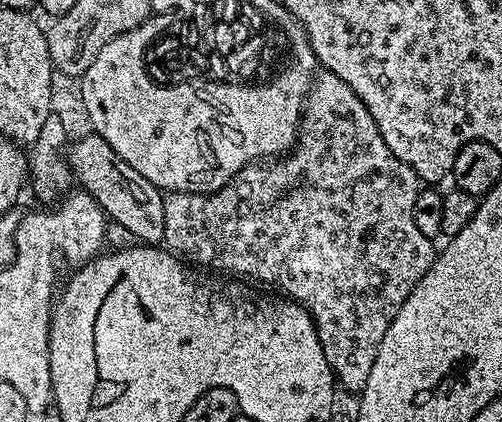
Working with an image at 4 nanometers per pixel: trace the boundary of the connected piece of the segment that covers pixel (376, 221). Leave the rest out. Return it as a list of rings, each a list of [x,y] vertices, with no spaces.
[[[323,71],[312,80],[311,89],[303,103],[303,120],[299,122],[297,140],[286,156],[282,159],[268,160],[266,163],[246,165],[240,173],[233,175],[229,184],[215,193],[169,193],[164,196],[165,233],[162,244],[176,257],[188,262],[196,261],[191,262],[196,266],[208,265],[211,269],[224,269],[227,275],[234,275],[239,279],[264,281],[267,285],[276,285],[279,288],[276,290],[282,291],[290,300],[303,306],[313,319],[315,330],[321,339],[321,347],[325,351],[325,359],[331,364],[331,371],[335,374],[338,384],[342,388],[344,385],[349,392],[358,394],[369,379],[369,371],[373,371],[373,359],[377,359],[377,347],[381,347],[381,339],[385,339],[389,323],[393,323],[397,311],[401,311],[401,303],[409,299],[421,275],[425,275],[425,271],[429,271],[429,267],[435,261],[436,242],[421,235],[421,231],[417,231],[417,223],[413,223],[413,203],[420,188],[419,176],[408,165],[401,163],[401,159],[397,159],[397,155],[393,155],[389,147],[385,147],[385,139],[381,139],[381,131],[377,123],[373,123],[373,115],[369,115],[365,103],[357,99],[353,87],[349,87],[345,79],[337,79],[337,75]]]

